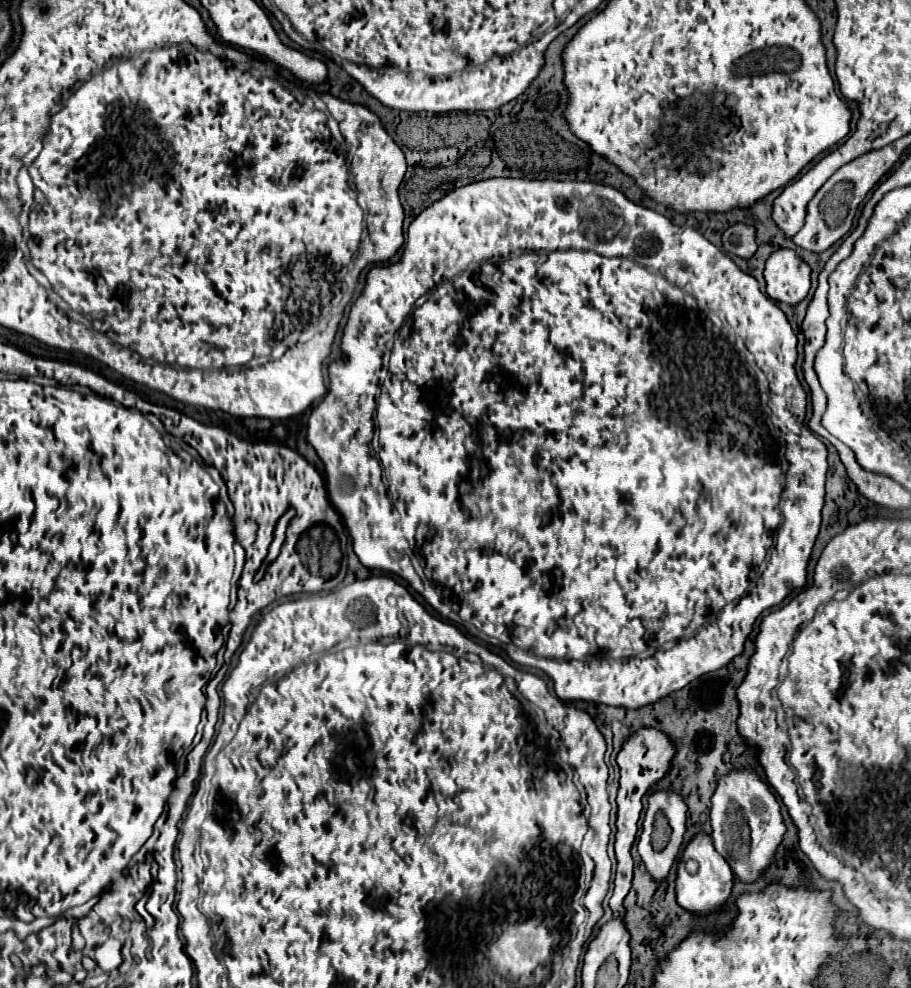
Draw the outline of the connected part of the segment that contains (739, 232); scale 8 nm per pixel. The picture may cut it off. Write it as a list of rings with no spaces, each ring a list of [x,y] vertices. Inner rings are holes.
[[[744,222],[732,224],[724,234],[722,234],[722,246],[728,254],[736,254],[740,258],[750,258],[758,244],[756,244],[756,230],[754,226],[748,226]]]

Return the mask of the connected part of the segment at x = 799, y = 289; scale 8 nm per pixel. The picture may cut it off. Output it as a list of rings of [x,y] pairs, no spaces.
[[[794,248],[776,250],[764,268],[768,296],[786,304],[800,302],[810,290],[810,272],[812,268]]]

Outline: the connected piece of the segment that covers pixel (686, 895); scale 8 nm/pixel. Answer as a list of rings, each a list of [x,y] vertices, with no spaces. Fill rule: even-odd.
[[[706,832],[696,834],[686,848],[682,850],[680,862],[678,862],[678,876],[676,876],[676,894],[678,894],[678,904],[682,908],[686,908],[688,912],[694,914],[708,914],[716,908],[720,908],[732,890],[732,870],[728,866],[728,862],[714,850],[712,844],[712,836]],[[688,860],[696,860],[698,862],[698,870],[694,874],[690,874],[686,870],[686,862]]]

